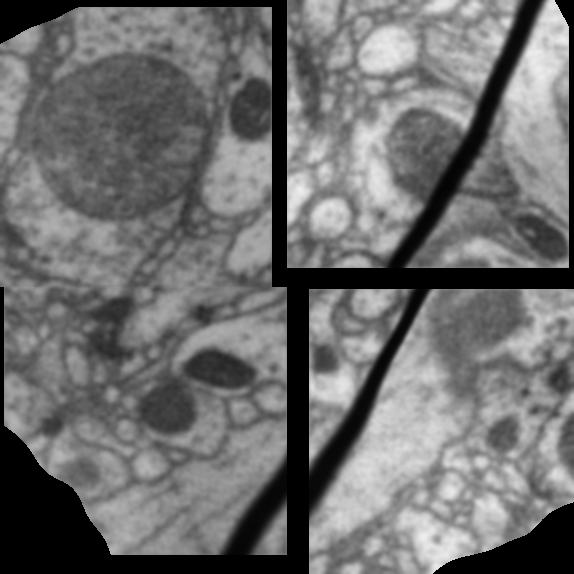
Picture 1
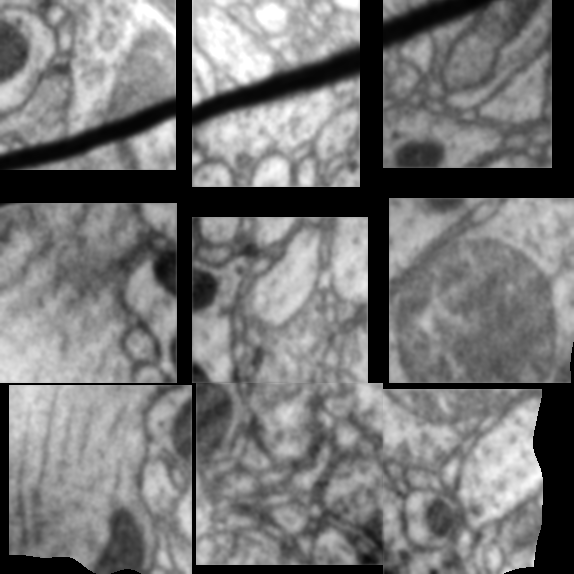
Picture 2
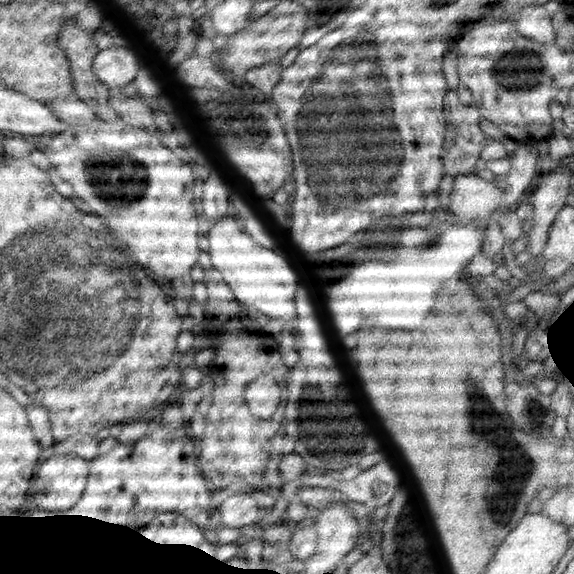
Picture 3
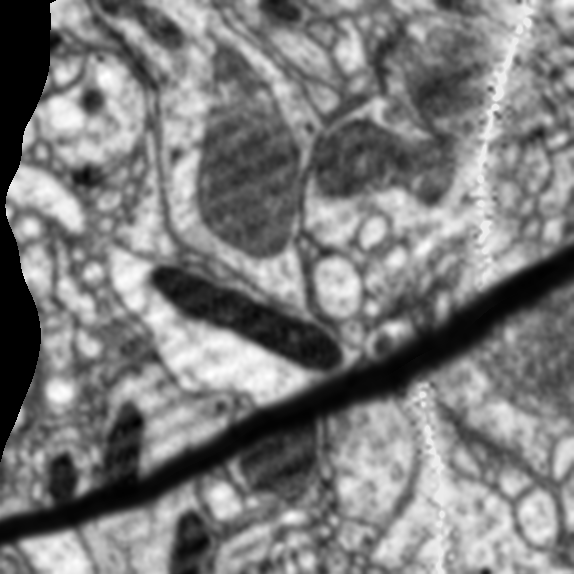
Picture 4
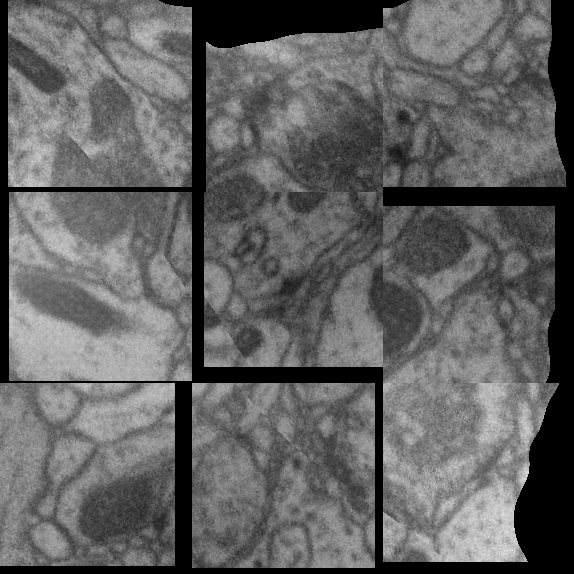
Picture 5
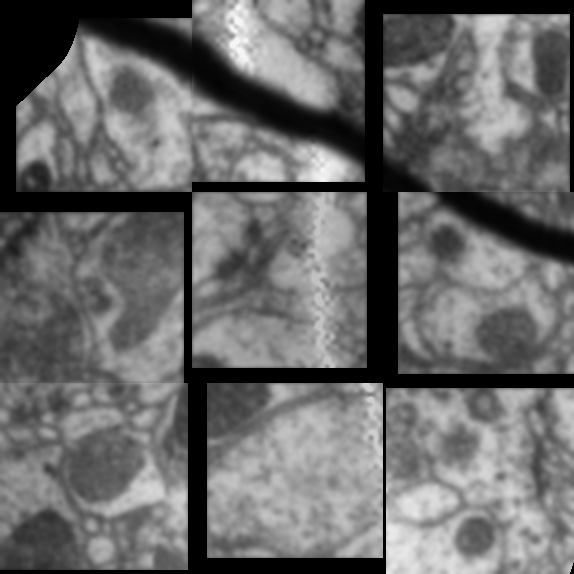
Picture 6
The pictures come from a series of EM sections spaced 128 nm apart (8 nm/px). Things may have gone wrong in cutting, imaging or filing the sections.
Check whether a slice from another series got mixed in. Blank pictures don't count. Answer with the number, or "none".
none

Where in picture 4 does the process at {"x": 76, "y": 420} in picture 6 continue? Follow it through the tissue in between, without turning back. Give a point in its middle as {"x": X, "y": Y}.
{"x": 554, "y": 199}

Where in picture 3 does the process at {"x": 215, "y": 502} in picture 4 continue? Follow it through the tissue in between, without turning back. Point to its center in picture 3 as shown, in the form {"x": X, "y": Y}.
{"x": 376, "y": 488}

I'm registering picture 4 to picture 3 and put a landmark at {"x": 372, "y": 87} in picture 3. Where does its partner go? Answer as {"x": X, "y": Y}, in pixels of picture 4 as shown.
{"x": 225, "y": 118}

